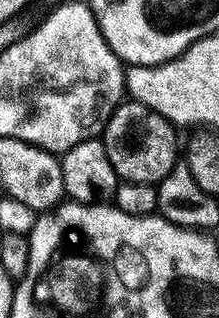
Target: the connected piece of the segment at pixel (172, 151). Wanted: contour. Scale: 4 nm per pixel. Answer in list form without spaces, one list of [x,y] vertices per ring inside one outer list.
[[[121,102],[114,110],[112,117],[108,119],[102,139],[106,154],[110,158],[110,166],[114,166],[116,175],[121,181],[129,180],[130,182],[159,185],[160,180],[166,178],[166,174],[170,174],[170,170],[178,162],[176,135],[178,135],[177,129],[162,114],[135,102]]]

